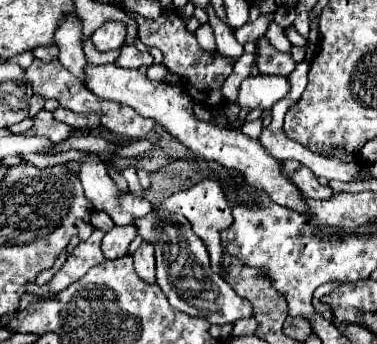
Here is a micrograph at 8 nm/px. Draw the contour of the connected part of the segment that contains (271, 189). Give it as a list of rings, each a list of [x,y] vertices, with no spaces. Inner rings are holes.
[[[116,63],[108,65],[86,65],[84,69],[84,85],[96,93],[98,97],[118,101],[122,105],[128,105],[136,109],[140,115],[150,117],[158,121],[160,125],[166,127],[168,133],[172,133],[182,145],[186,145],[192,153],[200,153],[204,161],[216,161],[224,165],[226,169],[236,169],[242,175],[244,185],[268,193],[268,197],[288,209],[294,209],[296,213],[308,213],[308,205],[300,193],[300,189],[284,177],[282,171],[282,161],[272,157],[260,141],[246,137],[242,131],[230,131],[230,129],[220,129],[212,123],[204,123],[194,117],[192,105],[194,101],[188,97],[188,91],[180,85],[166,85],[162,81],[150,81],[146,75],[142,75],[138,69],[122,69],[116,67]]]

